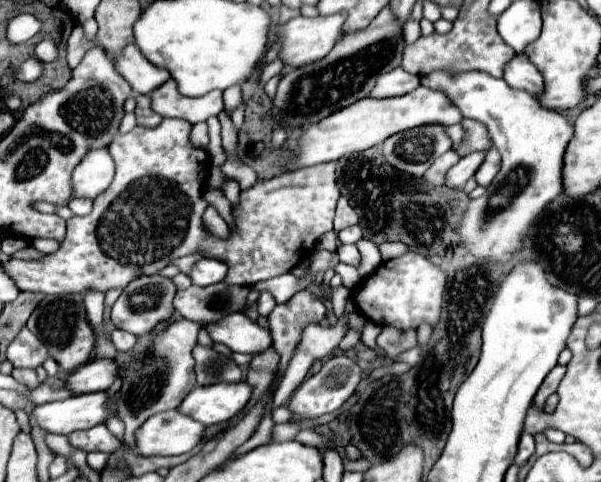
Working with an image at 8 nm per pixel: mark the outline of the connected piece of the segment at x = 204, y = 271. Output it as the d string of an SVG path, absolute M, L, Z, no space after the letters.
M203 258L193 264L193 268L187 276L191 278L191 282L195 286L211 286L211 284L221 282L225 278L225 274L227 274L227 266L223 262Z

